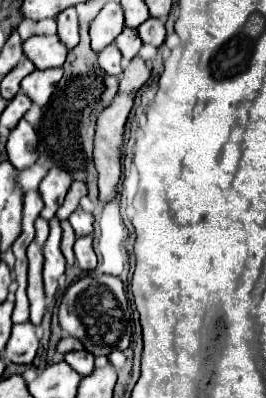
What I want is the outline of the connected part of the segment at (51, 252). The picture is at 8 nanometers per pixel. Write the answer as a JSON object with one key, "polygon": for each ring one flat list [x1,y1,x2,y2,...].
{"polygon":[[53,218,49,222,51,234,45,242,43,254,45,254,45,266,43,266,43,280,45,280,45,292,47,296,53,296,57,292,57,280,65,272,65,258,61,256,59,242,61,242,61,226,59,220]]}

